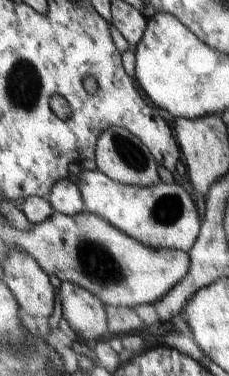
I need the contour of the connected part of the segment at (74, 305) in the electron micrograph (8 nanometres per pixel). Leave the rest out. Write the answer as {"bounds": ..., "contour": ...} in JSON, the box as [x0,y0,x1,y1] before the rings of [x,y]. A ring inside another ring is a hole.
{"bounds":[59,280,107,344],"contour":[[[64,280],[59,289],[63,317],[77,334],[79,341],[92,344],[99,337],[107,337],[106,312],[103,303],[83,287]]]}

